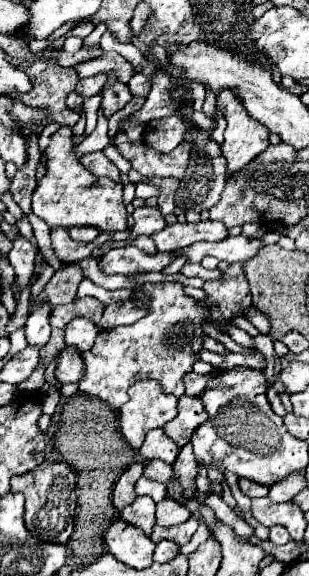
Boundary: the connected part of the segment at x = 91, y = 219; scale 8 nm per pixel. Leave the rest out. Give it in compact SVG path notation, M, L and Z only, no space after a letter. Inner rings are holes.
M73 126L59 128L45 150L47 174L37 182L33 192L33 212L49 224L49 228L63 226L93 226L97 230L127 230L127 212L121 198L123 184L109 178L93 176L75 156Z

